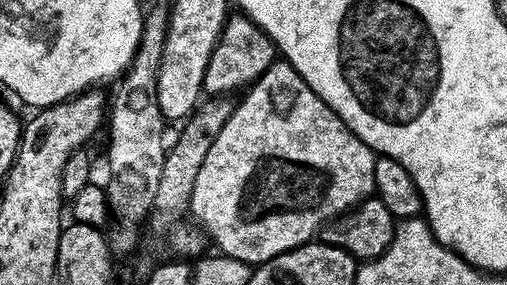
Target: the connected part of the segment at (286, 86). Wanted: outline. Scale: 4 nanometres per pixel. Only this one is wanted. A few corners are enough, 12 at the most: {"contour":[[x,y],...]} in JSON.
{"contour":[[277,59],[194,181],[259,266],[375,193],[377,153]]}

